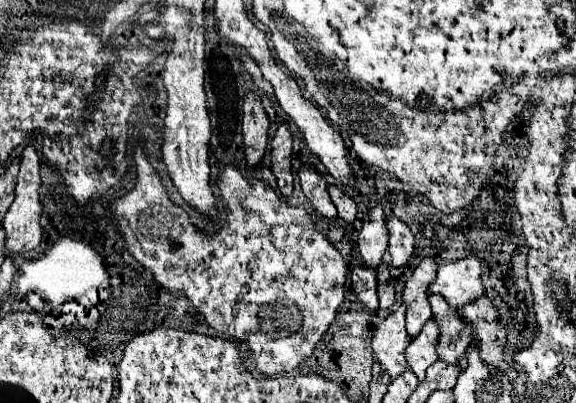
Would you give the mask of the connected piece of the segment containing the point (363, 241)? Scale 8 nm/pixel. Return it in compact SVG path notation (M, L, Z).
M375 205L373 209L369 209L367 217L363 219L357 245L367 267L377 267L383 261L383 255L387 251L389 235L387 235L385 221L387 221L387 215L381 205Z

